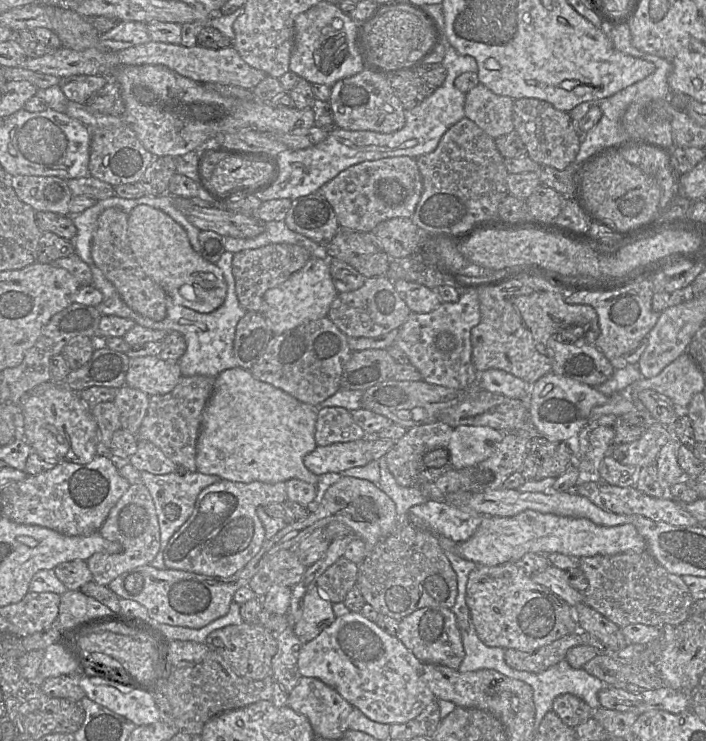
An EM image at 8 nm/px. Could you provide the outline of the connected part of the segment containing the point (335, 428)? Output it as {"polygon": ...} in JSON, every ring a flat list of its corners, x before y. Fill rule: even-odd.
{"polygon":[[343,407,319,409,315,428,317,446,356,441,365,437,365,431,355,423,347,409]]}

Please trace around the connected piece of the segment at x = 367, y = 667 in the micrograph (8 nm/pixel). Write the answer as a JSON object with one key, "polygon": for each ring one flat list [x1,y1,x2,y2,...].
{"polygon":[[349,612,336,617,334,622,307,643,303,643,296,667,303,677,318,678,336,690,352,706,367,718,383,724,402,724,417,717,436,700,434,694,421,679,420,662,396,637,383,631,376,623,361,613]]}

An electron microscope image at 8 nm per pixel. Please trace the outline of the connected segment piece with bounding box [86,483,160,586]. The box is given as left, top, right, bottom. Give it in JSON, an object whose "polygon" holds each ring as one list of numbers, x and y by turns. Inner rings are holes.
{"polygon":[[144,483,130,485,98,532,109,541,121,543,123,551,118,554,95,553,86,560,96,583,108,586,122,573,153,561,160,548,160,529,153,499]]}

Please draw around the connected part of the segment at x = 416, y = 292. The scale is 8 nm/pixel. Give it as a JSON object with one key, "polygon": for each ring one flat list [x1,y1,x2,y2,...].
{"polygon":[[402,279,394,281,393,284,411,312,428,313,442,303,436,289]]}

